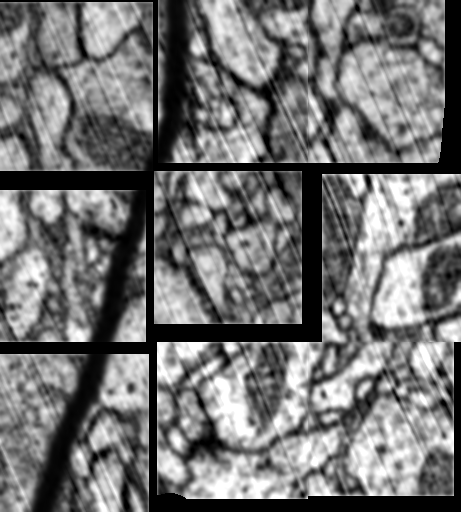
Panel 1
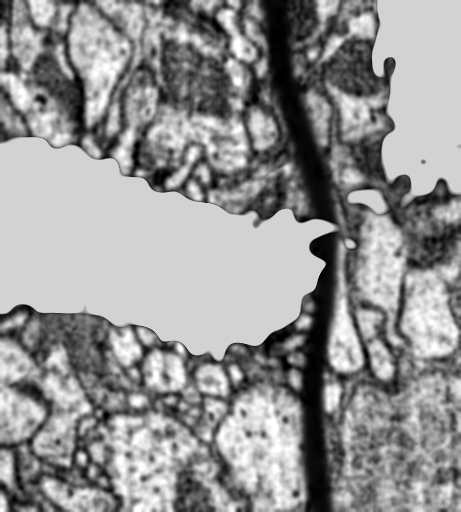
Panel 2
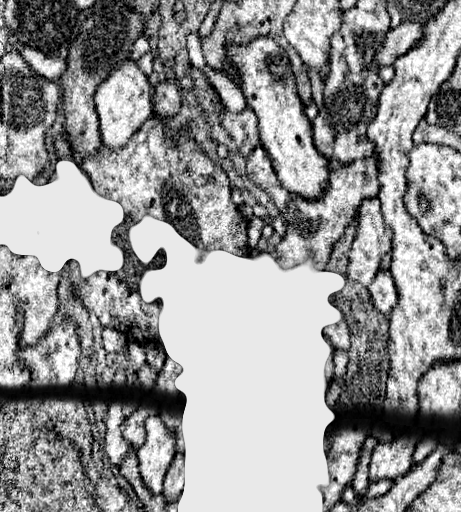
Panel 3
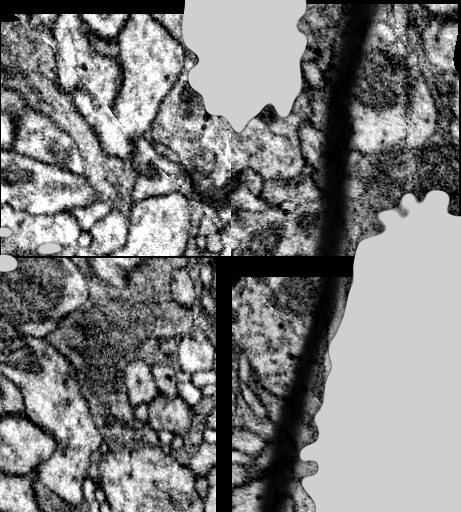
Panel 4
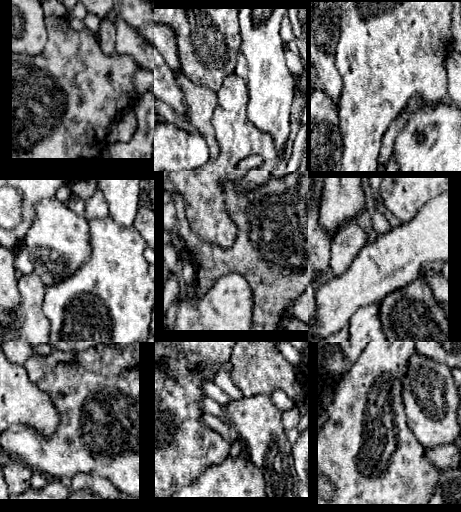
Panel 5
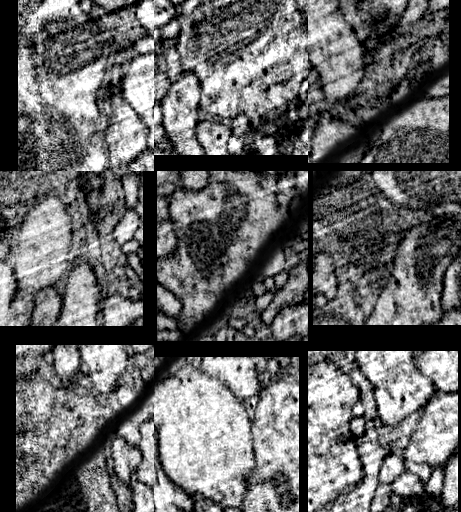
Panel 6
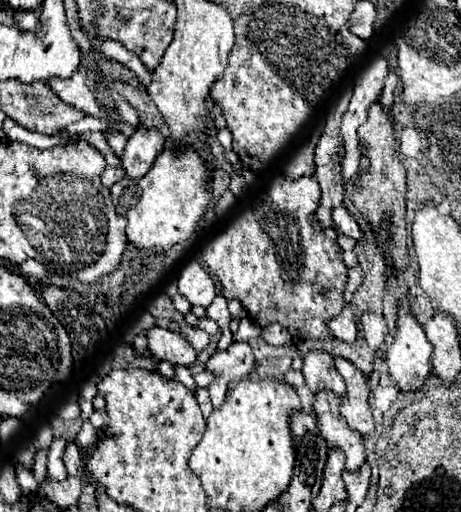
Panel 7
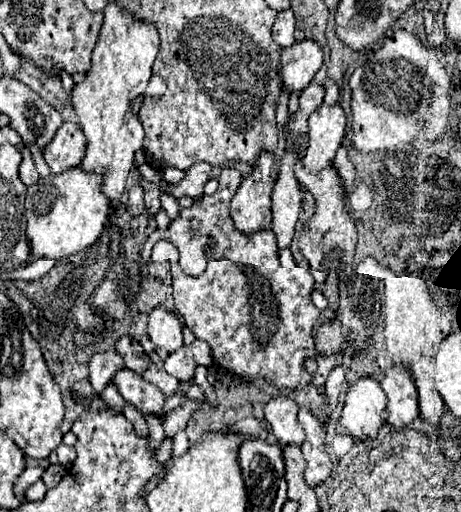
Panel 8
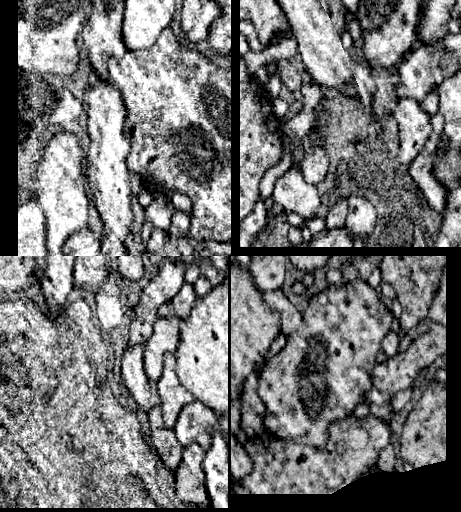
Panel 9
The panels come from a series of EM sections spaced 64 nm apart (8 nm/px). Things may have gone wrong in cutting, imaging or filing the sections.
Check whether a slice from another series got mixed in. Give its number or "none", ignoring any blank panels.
5

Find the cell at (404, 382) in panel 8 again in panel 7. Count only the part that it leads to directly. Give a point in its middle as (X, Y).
(448, 359)

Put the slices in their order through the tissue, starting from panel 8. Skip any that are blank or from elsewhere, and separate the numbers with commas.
8, 7, 6, 4, 2, 9, 1, 3

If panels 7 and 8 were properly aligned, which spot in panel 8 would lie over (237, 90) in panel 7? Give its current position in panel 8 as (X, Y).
(157, 95)

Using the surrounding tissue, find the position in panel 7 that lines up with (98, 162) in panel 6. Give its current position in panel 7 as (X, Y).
(410, 144)

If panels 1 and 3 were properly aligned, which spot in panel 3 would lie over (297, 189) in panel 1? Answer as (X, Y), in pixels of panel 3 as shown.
(354, 324)

